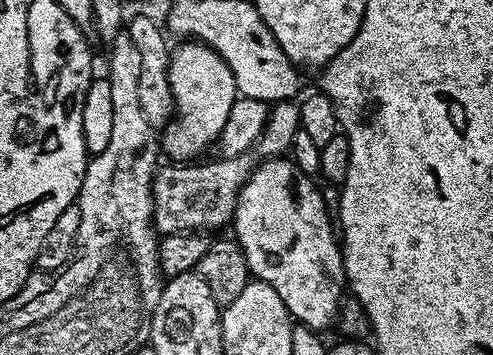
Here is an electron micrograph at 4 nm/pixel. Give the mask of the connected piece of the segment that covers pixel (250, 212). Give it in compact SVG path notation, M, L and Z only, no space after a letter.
M264 158L239 190L239 199L235 202L233 239L243 251L250 274L258 282L277 289L277 297L285 301L285 309L292 320L308 327L310 331L323 333L326 327L330 328L334 324L339 302L345 298L347 274L343 268L341 243L333 237L325 201L322 200L322 193L315 182L312 176L299 171L290 158Z

